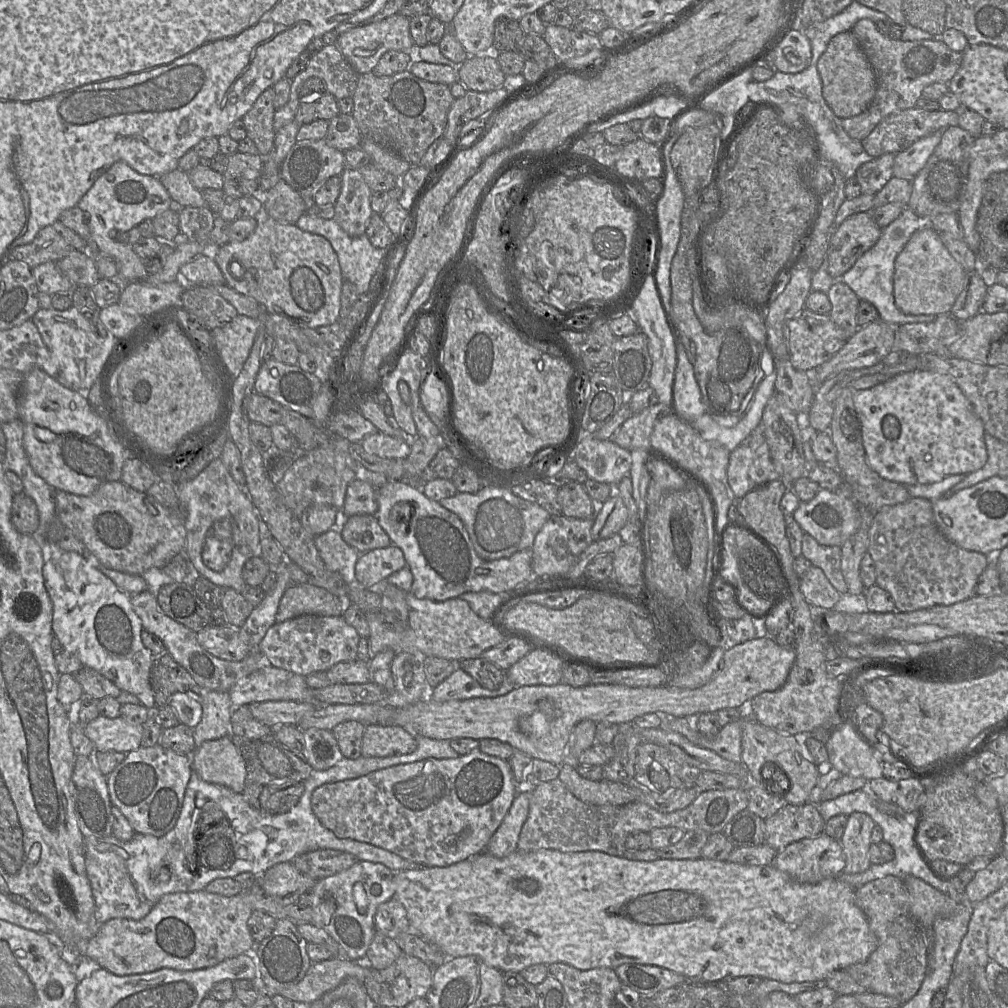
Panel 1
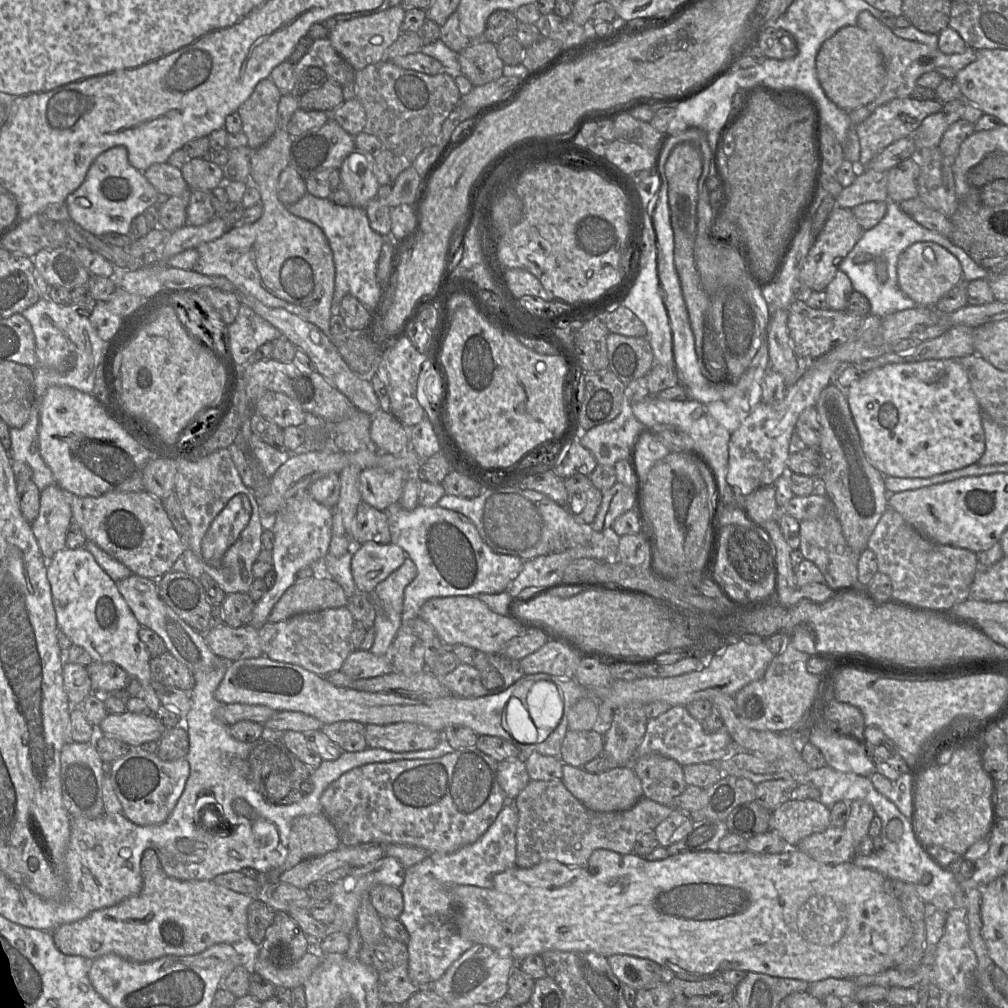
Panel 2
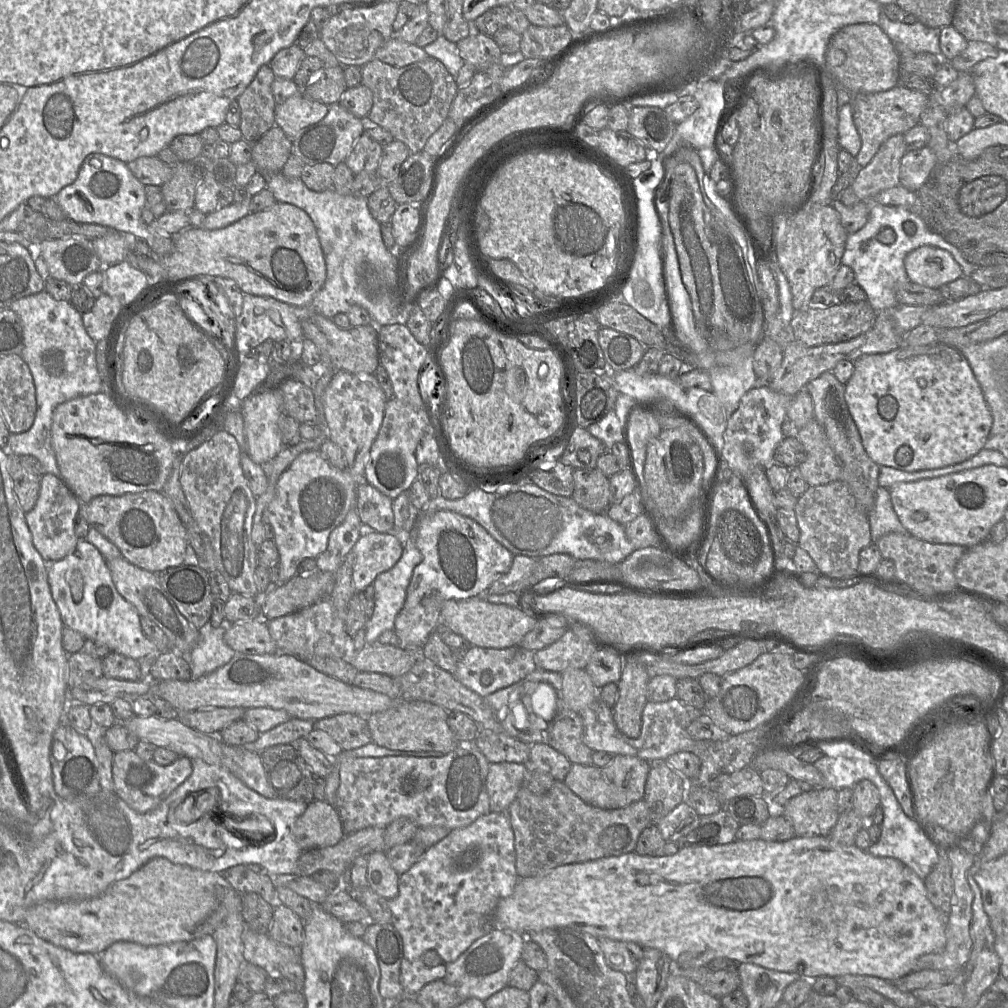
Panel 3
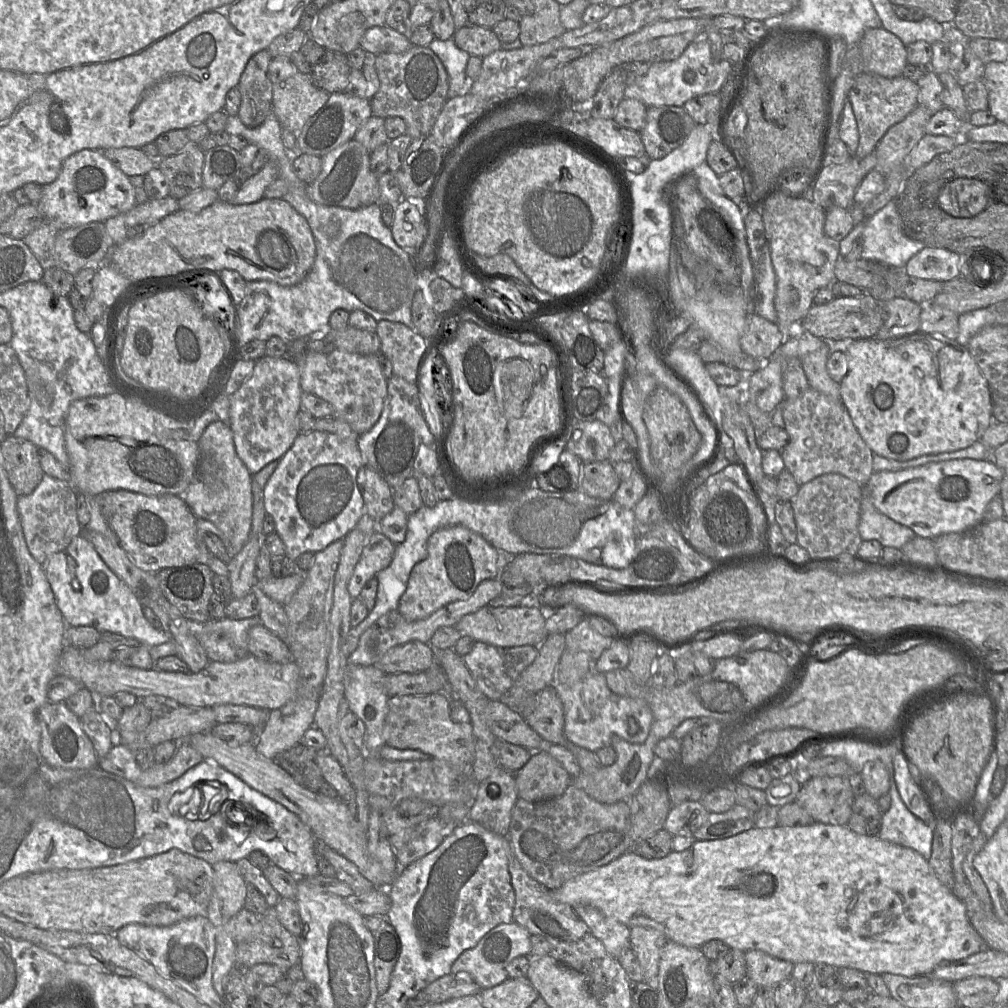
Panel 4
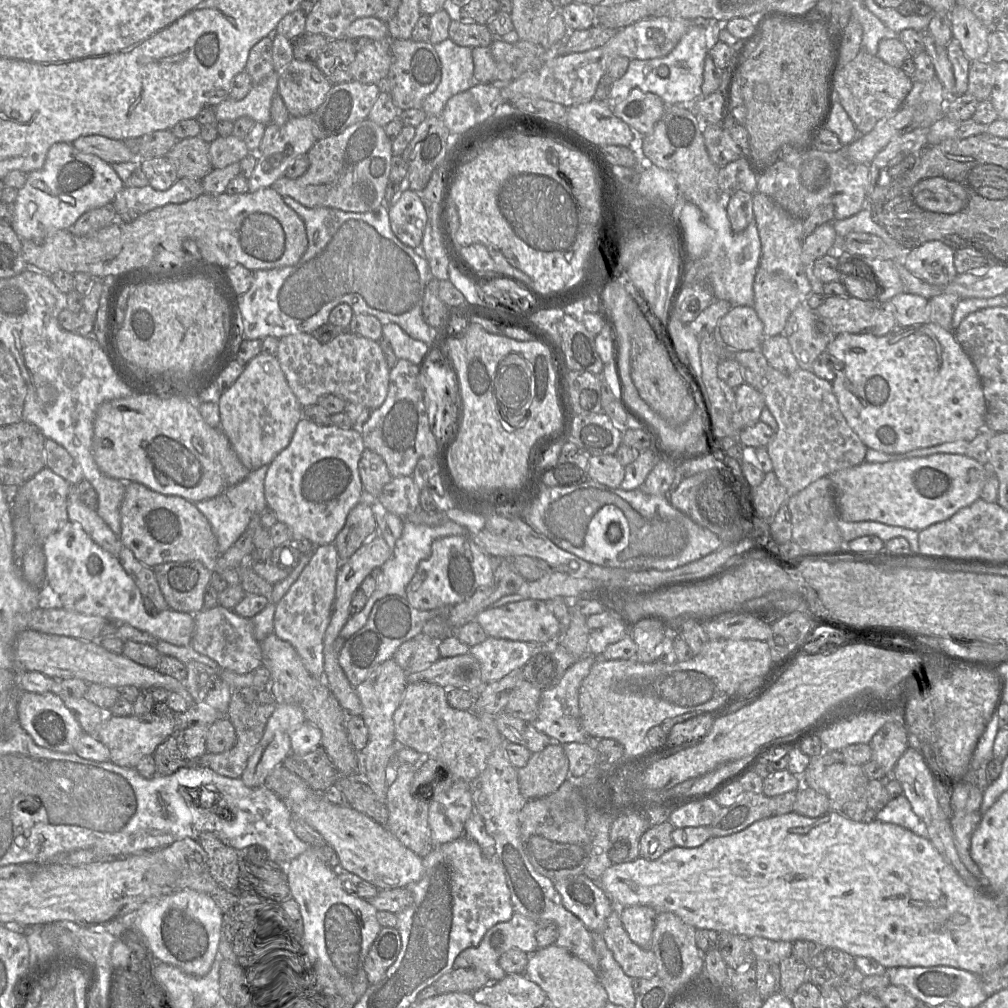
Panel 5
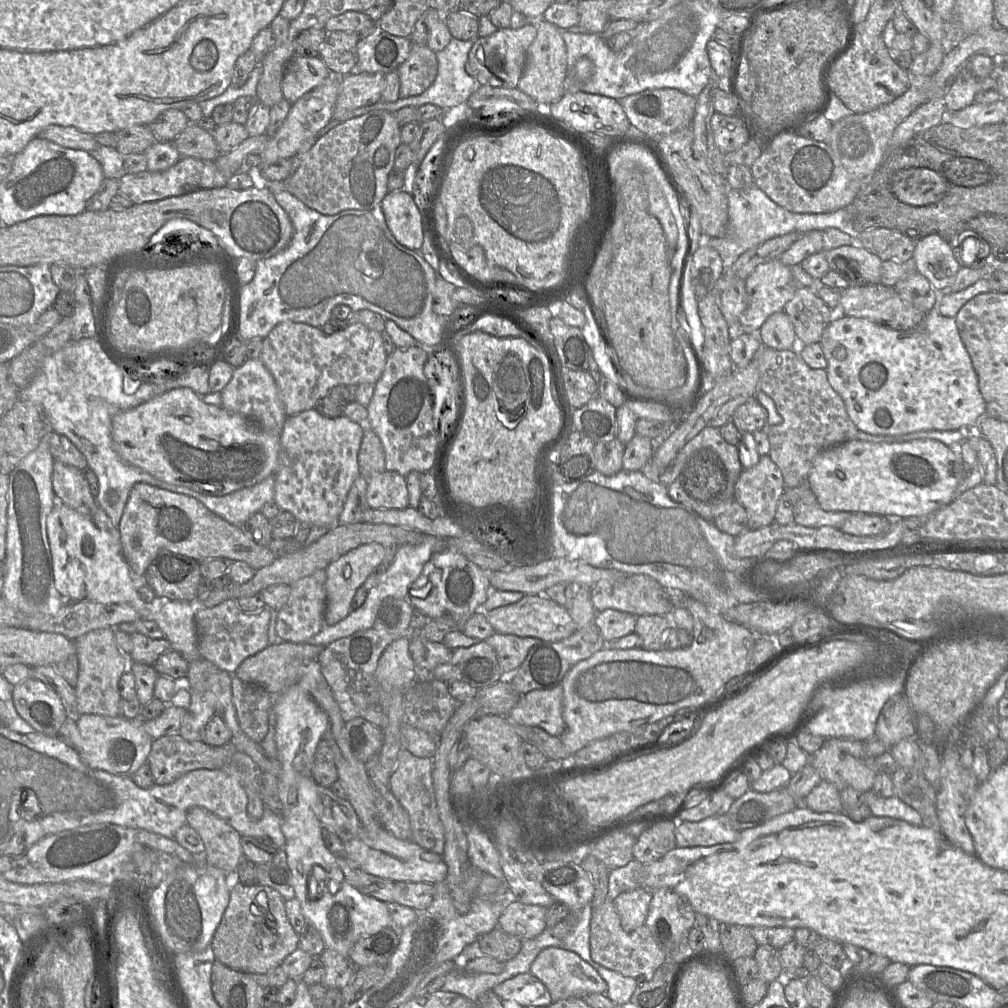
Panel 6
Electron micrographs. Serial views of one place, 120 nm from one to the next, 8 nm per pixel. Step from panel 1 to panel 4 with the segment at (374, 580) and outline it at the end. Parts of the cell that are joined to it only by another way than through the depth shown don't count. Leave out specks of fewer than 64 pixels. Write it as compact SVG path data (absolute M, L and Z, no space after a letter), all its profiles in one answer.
M374 532L367 537L348 583L348 591L352 599L358 598L365 584L391 564L395 547L396 545L380 532Z

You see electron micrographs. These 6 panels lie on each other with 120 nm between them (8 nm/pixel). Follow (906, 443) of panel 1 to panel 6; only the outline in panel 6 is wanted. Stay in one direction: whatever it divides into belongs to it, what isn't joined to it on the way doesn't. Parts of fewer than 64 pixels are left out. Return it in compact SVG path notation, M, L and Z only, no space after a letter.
M938 309L930 311L921 324L909 330L895 330L869 319L836 314L824 330L819 344L827 362L825 371L828 382L842 398L849 417L861 431L873 435L901 436L922 430L964 430L977 426L979 420L986 414L986 404L979 389L978 377L971 357L961 339L956 318L943 316Z

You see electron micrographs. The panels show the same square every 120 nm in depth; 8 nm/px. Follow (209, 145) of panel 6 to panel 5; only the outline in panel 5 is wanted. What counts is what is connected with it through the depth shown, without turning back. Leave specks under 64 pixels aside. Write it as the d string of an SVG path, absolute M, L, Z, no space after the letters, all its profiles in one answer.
M199 136L178 140L166 157L175 166L178 179L202 180L213 170L209 144Z

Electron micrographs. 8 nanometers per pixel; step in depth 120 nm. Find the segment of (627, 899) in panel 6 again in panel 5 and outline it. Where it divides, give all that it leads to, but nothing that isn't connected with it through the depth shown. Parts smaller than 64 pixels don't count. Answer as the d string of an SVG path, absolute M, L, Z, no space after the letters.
M643 905L627 906L619 909L622 925L630 940L643 949L651 949L656 912Z

